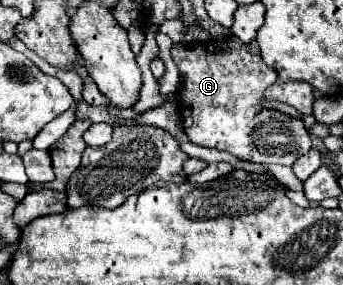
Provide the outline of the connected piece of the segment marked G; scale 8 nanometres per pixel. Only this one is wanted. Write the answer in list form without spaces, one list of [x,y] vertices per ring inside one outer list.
[[[209,39],[207,43],[197,43],[195,47],[181,47],[175,45],[171,49],[173,61],[179,67],[181,73],[181,107],[187,111],[187,135],[195,145],[209,147],[209,149],[219,149],[219,151],[229,151],[237,155],[239,159],[263,163],[263,165],[293,165],[301,155],[309,153],[311,149],[311,137],[307,133],[307,127],[299,119],[291,119],[285,113],[279,111],[269,111],[259,105],[263,99],[263,91],[277,81],[277,71],[267,67],[261,59],[259,45],[251,43],[239,45],[239,39]]]

